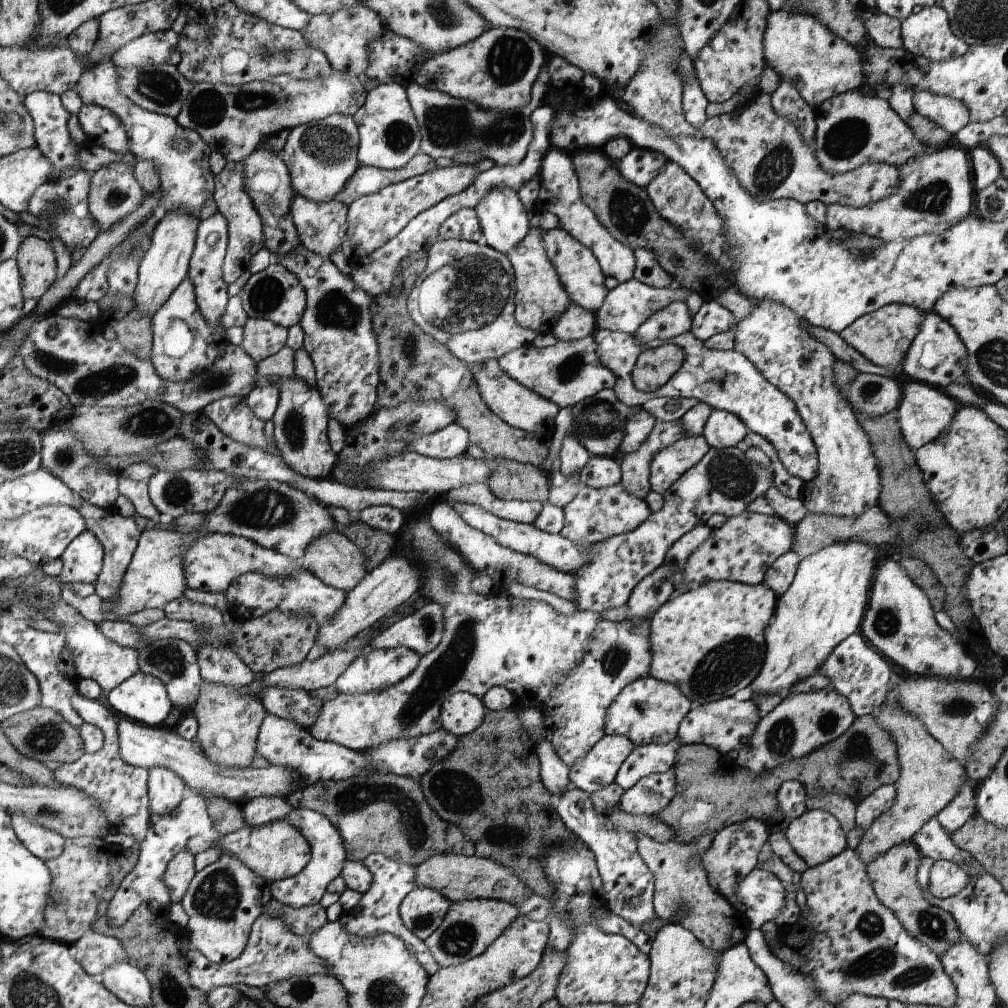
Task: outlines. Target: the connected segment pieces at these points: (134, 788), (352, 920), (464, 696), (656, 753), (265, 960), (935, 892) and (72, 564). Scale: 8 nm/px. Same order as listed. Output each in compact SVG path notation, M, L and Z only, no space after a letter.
M76 693L72 706L82 716L84 722L99 727L104 734L104 746L94 753L85 753L73 764L63 764L52 774L61 784L84 790L100 802L108 823L113 830L132 836L136 843L142 842L150 825L150 804L147 802L147 782L150 771L128 764L119 755L119 717L98 700L88 699Z
M372 854L371 857L364 860L364 866L372 872L372 886L368 888L368 892L362 895L362 900L356 904L354 910L350 910L348 914L344 912L340 915L339 920L344 926L346 932L350 934L358 934L358 936L364 936L364 938L372 938L376 934L394 934L402 938L404 945L412 955L416 956L419 960L420 966L424 968L424 971L429 975L434 975L441 967L436 963L435 956L432 955L430 948L426 945L425 941L417 938L403 923L400 917L399 908L402 904L402 900L417 888L416 885L416 872L414 872L414 866L410 864L402 864L398 860L392 860L384 854Z
M466 691L451 694L443 703L441 728L460 738L483 725L488 710L483 700Z
M678 737L667 744L650 743L635 747L618 770L615 783L626 791L650 774L667 772L674 767L680 748L682 742Z
M267 903L258 920L254 922L249 935L246 949L232 962L216 964L208 961L200 951L193 948L188 954L183 954L186 960L190 984L198 990L209 993L214 988L227 985L244 984L250 987L266 989L268 986L292 976L309 976L314 974L328 974L326 962L314 955L308 948L308 938L290 934L286 924L268 914Z
M939 859L930 870L928 890L934 898L952 898L968 884L967 871L954 861Z
M89 531L80 534L64 550L62 571L57 577L64 583L96 582L103 568L104 550L98 538Z

